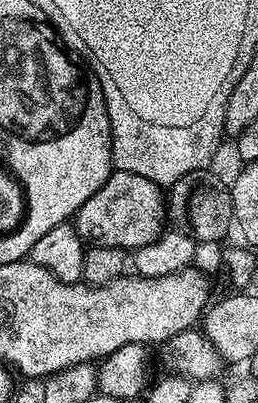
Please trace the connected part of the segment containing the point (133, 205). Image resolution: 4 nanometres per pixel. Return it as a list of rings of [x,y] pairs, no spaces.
[[[113,169],[106,184],[102,184],[102,188],[98,188],[74,215],[76,233],[85,243],[113,246],[125,252],[134,252],[150,244],[150,240],[158,240],[158,236],[165,233],[164,222],[166,194],[162,187],[146,180],[146,176],[117,169]]]

